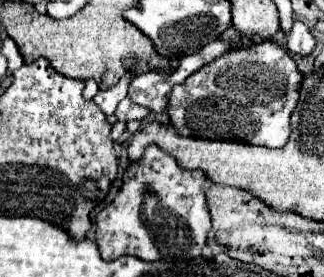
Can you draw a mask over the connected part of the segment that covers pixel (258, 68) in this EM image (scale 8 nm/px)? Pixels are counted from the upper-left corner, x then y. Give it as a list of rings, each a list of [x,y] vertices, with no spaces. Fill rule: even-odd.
[[[263,39],[261,43],[227,51],[227,55],[221,55],[219,59],[215,59],[215,63],[207,63],[207,67],[201,67],[199,71],[195,71],[195,75],[187,77],[185,83],[173,87],[171,125],[181,137],[219,139],[219,141],[227,139],[227,141],[239,141],[239,143],[251,143],[251,145],[265,145],[271,149],[285,147],[291,135],[289,119],[299,99],[301,81],[303,81],[303,75],[297,69],[293,57],[275,39]]]

